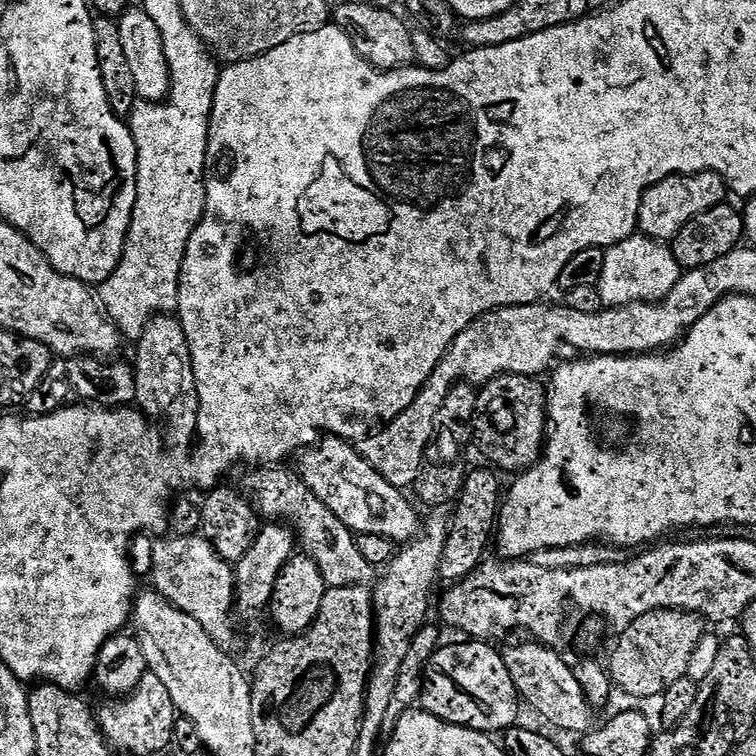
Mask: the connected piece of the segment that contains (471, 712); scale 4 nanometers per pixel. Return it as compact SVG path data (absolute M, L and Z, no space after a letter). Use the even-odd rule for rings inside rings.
M471 638L463 642L445 643L436 649L424 671L424 690L419 703L425 712L451 724L485 734L503 733L519 721L516 719L522 709L514 678L510 678L509 661L503 660L499 650L491 648L491 643Z

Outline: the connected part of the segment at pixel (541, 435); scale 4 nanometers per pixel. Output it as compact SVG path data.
M499 376L479 389L477 410L472 418L474 444L489 460L485 461L501 473L523 473L540 459L544 451L548 431L548 393L545 385L540 383L531 376Z

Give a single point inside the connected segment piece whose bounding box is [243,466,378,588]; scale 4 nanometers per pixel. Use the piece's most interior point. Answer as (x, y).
(276, 492)

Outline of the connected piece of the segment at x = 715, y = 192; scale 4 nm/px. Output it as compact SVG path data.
M713 172L676 173L667 176L662 182L644 192L637 216L637 227L643 235L653 240L670 242L682 230L682 226L686 226L698 214L725 203L727 196L727 184L720 175Z

